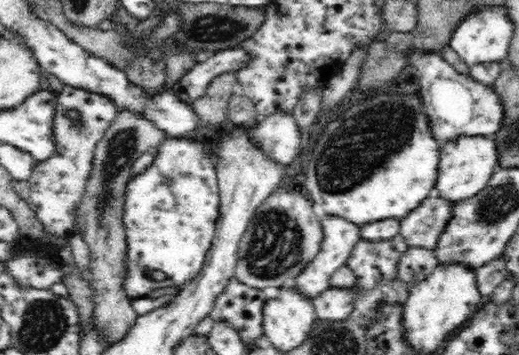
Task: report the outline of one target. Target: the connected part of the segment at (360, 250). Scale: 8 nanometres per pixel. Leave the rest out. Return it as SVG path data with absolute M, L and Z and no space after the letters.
M400 236L380 242L367 242L360 240L352 250L346 265L354 273L355 284L351 298L351 319L358 325L369 329L378 326L378 322L386 322L384 308L400 307L409 297L411 284L400 277L400 256L406 253L408 246Z

